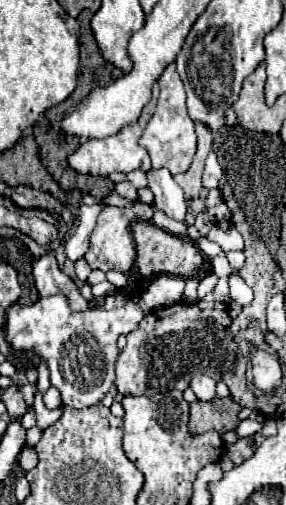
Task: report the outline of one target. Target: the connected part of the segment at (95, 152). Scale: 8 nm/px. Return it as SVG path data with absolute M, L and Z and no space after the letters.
M155 84L153 86L153 98L151 102L143 108L137 124L133 126L125 126L119 134L115 136L109 136L109 138L101 138L101 140L87 140L83 142L75 154L69 156L69 166L79 172L79 174L91 174L91 176L109 176L111 172L133 172L133 170L143 170L143 172L149 172L151 168L151 160L149 160L149 152L145 152L145 148L139 146L139 138L149 122L149 118L153 116L155 112L155 106L157 106L157 96L159 96L159 86Z

